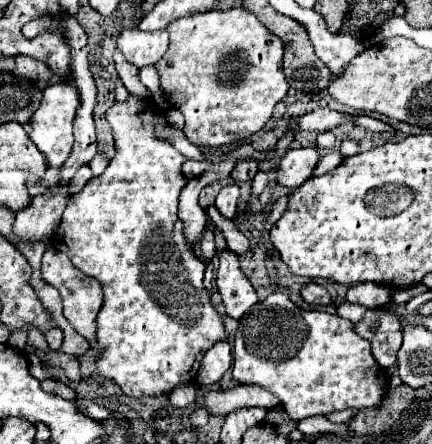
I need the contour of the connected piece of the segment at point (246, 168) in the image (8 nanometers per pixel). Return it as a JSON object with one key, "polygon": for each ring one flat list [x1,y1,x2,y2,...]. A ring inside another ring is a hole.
{"polygon":[[241,161,237,163,237,167,231,171,231,179,233,181,251,181,255,177,255,173,259,171,257,169,257,161]]}

